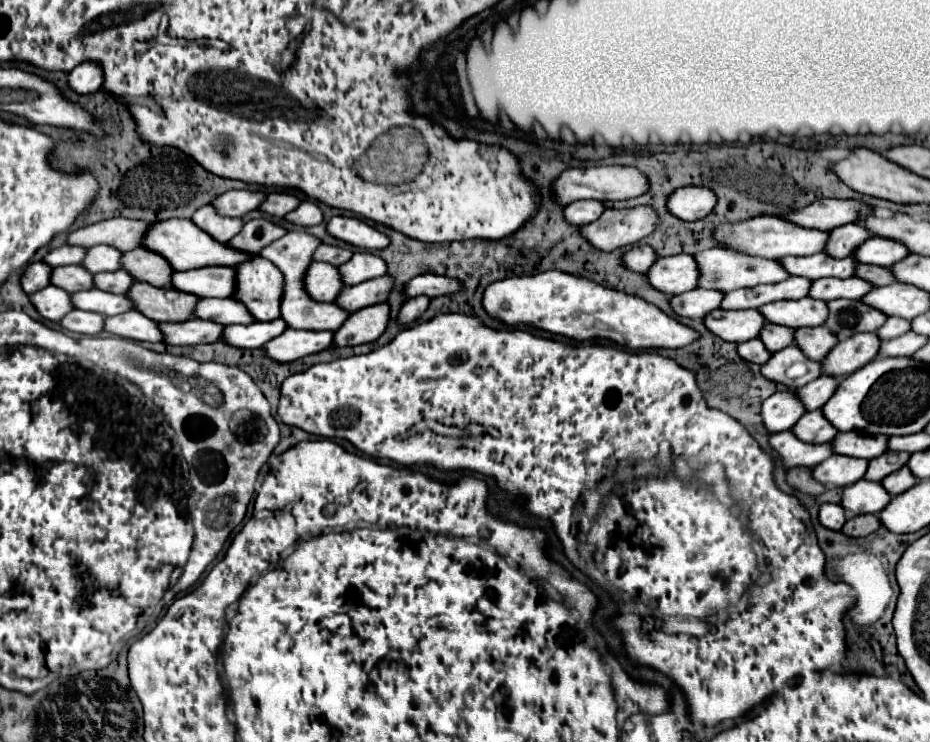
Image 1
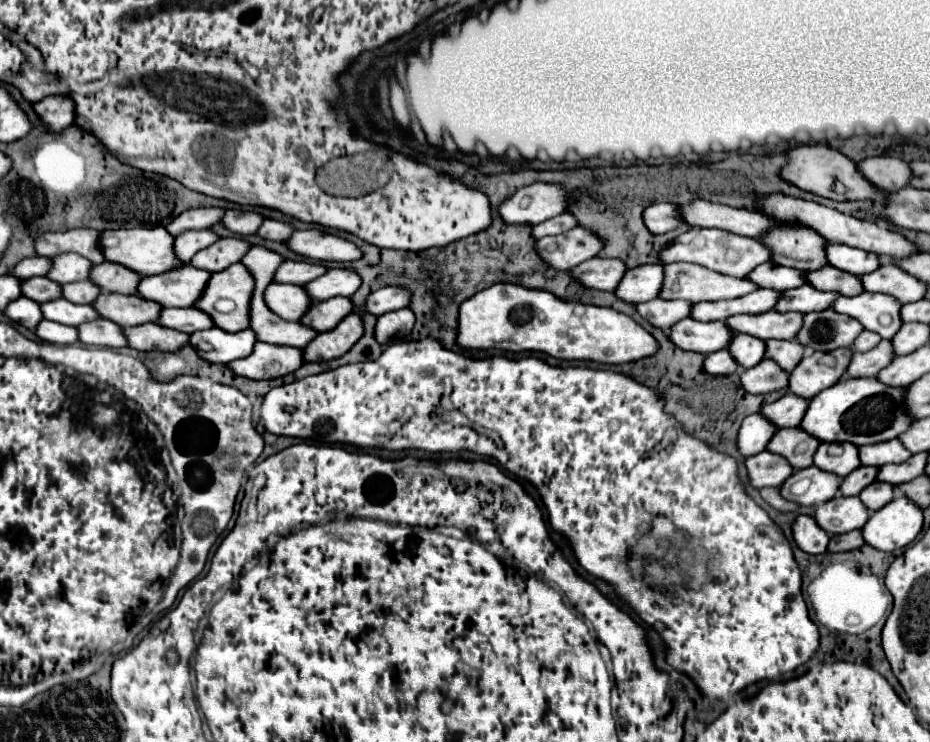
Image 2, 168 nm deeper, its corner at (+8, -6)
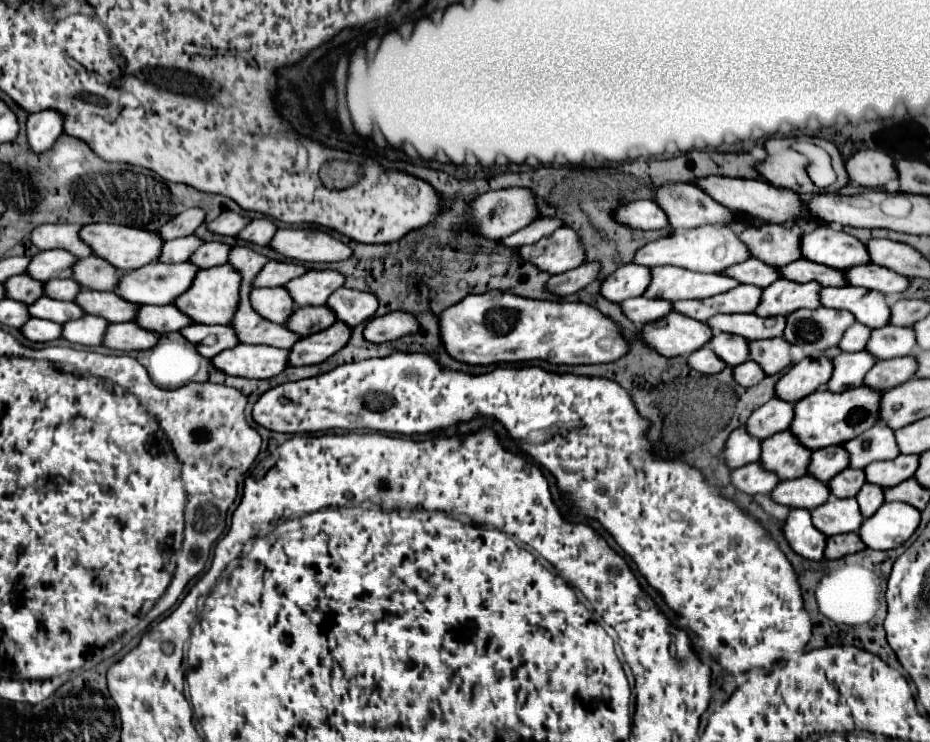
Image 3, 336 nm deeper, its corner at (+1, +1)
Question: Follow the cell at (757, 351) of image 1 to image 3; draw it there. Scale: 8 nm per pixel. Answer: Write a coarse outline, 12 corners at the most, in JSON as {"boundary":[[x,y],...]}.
{"boundary":[[709,346],[687,356],[693,370],[715,374],[725,368]]}

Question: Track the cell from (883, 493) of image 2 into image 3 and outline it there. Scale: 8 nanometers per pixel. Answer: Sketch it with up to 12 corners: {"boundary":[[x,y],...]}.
{"boundary":[[863,484],[855,496],[863,518],[883,504],[883,488]]}

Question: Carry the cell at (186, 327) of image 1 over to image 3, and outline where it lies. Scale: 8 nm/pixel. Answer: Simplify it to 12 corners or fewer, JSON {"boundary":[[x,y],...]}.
{"boundary":[[135,322],[107,326],[103,346],[131,352],[149,350],[157,334]]}

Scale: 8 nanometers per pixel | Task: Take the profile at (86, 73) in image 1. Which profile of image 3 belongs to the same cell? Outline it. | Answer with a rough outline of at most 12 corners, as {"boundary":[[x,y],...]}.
{"boundary":[[43,110],[27,118],[27,144],[35,154],[63,134],[63,116]]}

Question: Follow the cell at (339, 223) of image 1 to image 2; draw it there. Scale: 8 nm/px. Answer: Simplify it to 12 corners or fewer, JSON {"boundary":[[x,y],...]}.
{"boundary":[[320,229],[296,231],[288,247],[318,261],[356,261],[352,241]]}

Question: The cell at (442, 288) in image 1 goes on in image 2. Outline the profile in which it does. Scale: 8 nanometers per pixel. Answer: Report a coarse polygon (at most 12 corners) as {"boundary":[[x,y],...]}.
{"boundary":[[404,287],[374,291],[366,309],[380,317],[410,305],[412,293]]}

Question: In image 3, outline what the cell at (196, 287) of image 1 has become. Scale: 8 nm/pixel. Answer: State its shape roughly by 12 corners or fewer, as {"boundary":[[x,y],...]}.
{"boundary":[[151,262],[119,278],[127,302],[171,304],[193,282],[191,262]]}

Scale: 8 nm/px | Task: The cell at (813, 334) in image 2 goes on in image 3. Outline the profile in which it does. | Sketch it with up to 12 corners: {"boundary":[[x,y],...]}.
{"boundary":[[795,310],[783,338],[817,358],[855,322],[847,310]]}

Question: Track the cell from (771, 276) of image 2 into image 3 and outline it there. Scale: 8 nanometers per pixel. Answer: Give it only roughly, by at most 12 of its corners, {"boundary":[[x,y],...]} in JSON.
{"boundary":[[755,258],[723,270],[739,284],[765,288],[779,278],[775,266]]}

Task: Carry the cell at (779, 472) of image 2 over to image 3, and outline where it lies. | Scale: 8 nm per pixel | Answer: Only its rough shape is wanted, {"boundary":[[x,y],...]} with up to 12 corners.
{"boundary":[[759,462],[731,472],[731,484],[749,496],[769,494],[779,478]]}

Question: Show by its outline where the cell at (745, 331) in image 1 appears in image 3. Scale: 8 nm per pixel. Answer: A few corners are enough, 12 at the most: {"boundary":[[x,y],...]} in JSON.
{"boundary":[[667,314],[643,324],[639,340],[667,358],[711,340],[705,322]]}

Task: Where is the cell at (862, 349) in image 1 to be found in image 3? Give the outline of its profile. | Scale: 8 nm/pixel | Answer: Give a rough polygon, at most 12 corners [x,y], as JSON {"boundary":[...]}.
{"boundary":[[803,358],[779,378],[775,396],[795,404],[823,388],[829,358]]}

